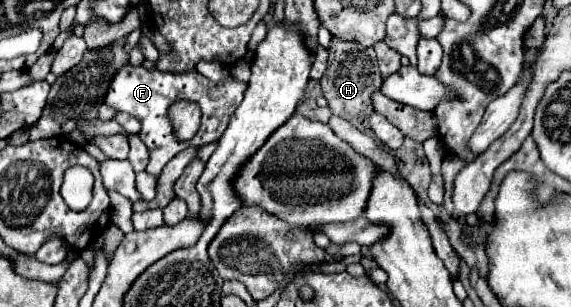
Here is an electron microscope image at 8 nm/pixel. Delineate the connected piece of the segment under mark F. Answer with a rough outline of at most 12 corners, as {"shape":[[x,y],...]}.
{"shape":[[125,64],[103,104],[141,122],[145,172],[191,146],[173,136],[167,108],[195,100],[199,146],[219,140],[247,84],[211,82]]}

